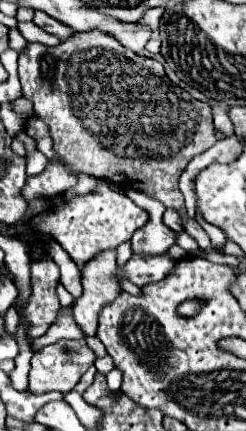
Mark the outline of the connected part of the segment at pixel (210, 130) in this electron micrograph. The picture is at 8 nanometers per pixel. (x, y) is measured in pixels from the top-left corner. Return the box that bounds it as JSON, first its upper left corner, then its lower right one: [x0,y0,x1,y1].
[18,32,215,214]

